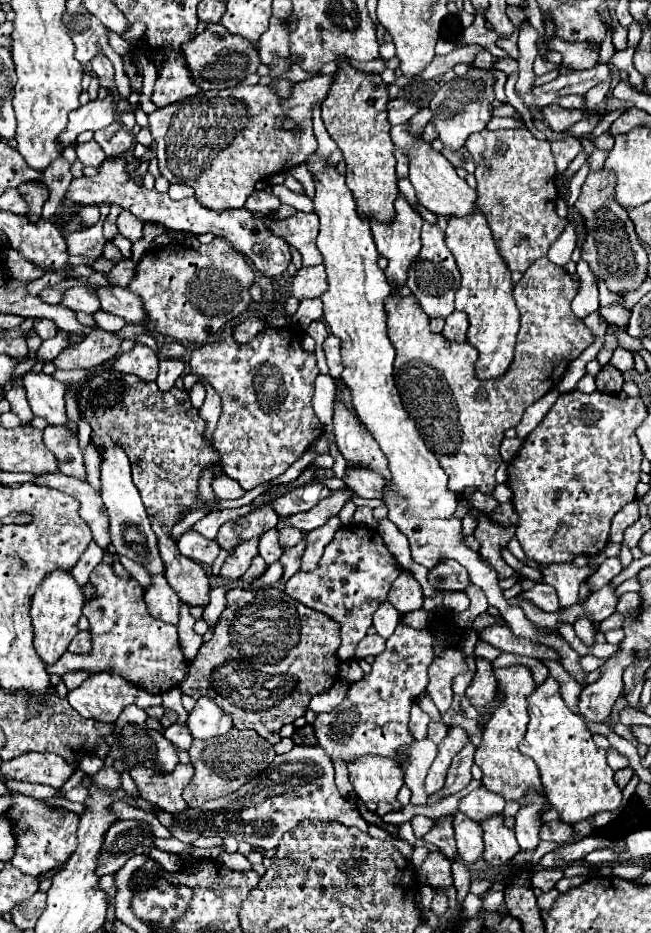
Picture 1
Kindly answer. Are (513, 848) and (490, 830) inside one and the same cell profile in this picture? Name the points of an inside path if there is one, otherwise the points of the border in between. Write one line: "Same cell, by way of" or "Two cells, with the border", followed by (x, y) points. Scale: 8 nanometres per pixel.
Same cell, by way of (503, 835)

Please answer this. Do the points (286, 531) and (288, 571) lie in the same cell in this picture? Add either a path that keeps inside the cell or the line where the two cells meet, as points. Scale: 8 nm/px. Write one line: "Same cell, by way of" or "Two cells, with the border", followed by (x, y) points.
Two cells, with the border (283, 552), (285, 550), (290, 550), (291, 548), (293, 548), (293, 546), (296, 546), (299, 542), (303, 541)

